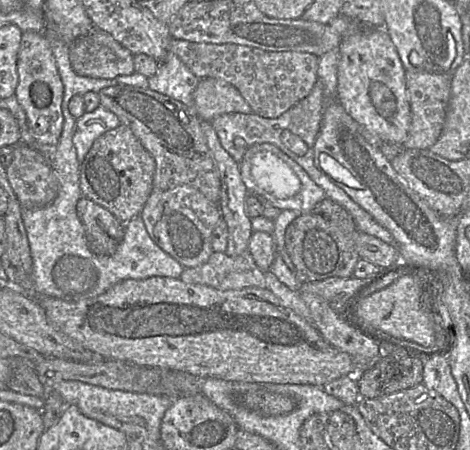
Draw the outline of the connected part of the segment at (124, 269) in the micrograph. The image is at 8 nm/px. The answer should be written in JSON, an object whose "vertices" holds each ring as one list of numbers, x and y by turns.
{"vertices":[[55,46,53,49,53,56,64,88,61,103,63,128,60,138,56,145,32,145,32,147,44,156,46,162,54,170,60,184,59,192,55,200,45,207,37,209,22,207,22,220,30,247,33,266,33,283,35,284,36,296,51,296,68,301,79,301,97,297,109,290,113,285,126,279,146,279,153,276,179,278,185,268,154,242,148,234,140,215,124,223,124,237,113,254,99,255,94,253,88,246,85,227,76,211,77,202,83,195,80,189,80,164,77,160,76,149,72,141,76,119,69,111,69,102,71,98,76,95,84,95,87,92,98,93,103,88,118,83,115,79,92,78,76,74,71,67,69,49,70,46]]}

